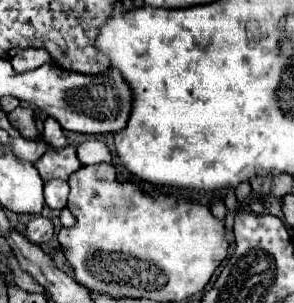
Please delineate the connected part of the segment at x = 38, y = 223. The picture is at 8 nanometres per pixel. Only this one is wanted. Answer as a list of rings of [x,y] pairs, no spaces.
[[[35,216],[25,228],[25,238],[33,244],[47,242],[51,236],[53,236],[53,224],[49,218],[43,218],[43,216]]]

